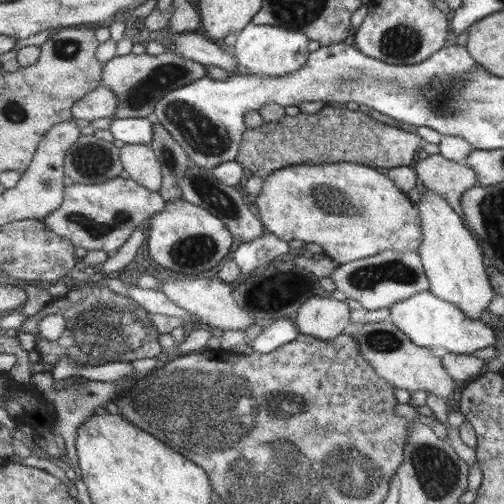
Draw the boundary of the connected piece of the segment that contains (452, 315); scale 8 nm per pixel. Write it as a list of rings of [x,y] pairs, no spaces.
[[[425,290],[412,294],[405,300],[394,302],[388,311],[391,324],[403,331],[415,346],[438,350],[440,353],[469,354],[491,346],[496,337],[493,336],[490,326],[484,325],[479,319],[466,318],[457,306]]]

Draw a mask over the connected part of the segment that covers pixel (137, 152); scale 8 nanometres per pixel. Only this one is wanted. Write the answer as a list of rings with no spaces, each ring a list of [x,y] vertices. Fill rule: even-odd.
[[[129,144],[119,148],[119,160],[129,179],[158,192],[162,184],[161,161],[149,146]]]

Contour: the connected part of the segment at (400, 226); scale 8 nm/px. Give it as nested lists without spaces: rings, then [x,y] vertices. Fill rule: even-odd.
[[[338,162],[311,166],[296,164],[266,176],[255,200],[262,228],[288,242],[301,240],[321,247],[322,256],[342,265],[385,250],[416,252],[422,244],[418,208],[373,167]]]

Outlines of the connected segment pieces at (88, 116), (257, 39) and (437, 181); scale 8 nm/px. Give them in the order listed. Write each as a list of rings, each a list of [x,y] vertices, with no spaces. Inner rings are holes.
[[[103,84],[75,101],[70,113],[73,119],[90,122],[97,118],[109,118],[114,114],[115,105],[115,95]]]
[[[255,25],[245,26],[237,35],[233,45],[233,55],[241,73],[263,77],[285,77],[299,71],[310,52],[307,51],[307,35],[301,32],[283,30],[277,26]]]
[[[433,154],[424,159],[415,159],[412,169],[420,186],[438,194],[455,214],[461,216],[461,196],[477,182],[469,166]]]

